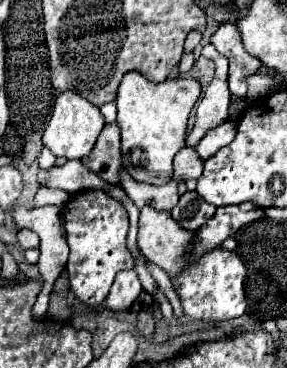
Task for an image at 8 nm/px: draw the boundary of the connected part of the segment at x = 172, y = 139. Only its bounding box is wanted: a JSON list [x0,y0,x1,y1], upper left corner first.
[117,72,201,184]

